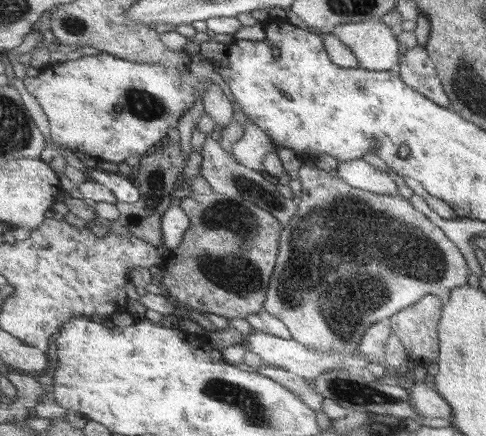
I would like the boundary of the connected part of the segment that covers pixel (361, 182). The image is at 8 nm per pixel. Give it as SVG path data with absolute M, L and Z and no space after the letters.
M363 159L347 160L347 162L337 160L334 173L345 179L353 188L387 196L399 196L395 180L388 173L377 170Z

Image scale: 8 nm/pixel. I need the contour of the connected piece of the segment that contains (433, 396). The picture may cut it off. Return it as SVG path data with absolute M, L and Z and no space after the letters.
M417 382L416 386L410 389L413 408L419 416L425 418L453 418L452 406L437 393L434 386L429 388L423 382Z

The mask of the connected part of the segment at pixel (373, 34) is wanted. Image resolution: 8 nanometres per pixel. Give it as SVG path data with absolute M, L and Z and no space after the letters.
M379 19L339 25L332 32L355 52L361 68L372 71L394 71L401 62L401 43L394 28Z

